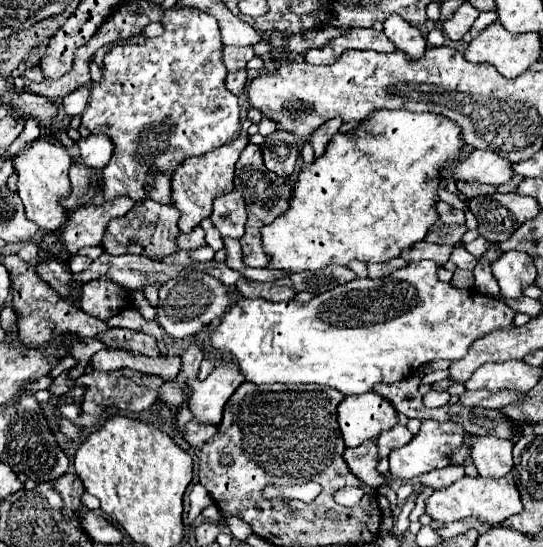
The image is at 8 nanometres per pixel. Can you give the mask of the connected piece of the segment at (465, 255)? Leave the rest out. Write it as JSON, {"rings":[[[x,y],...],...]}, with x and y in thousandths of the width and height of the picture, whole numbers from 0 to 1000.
{"rings":[[[840,450],[840,453],[836,453],[829,475],[832,475],[843,490],[851,490],[851,494],[873,494],[873,486],[877,486],[877,479],[880,479],[880,475],[877,475],[858,453],[851,453],[851,450]]]}

